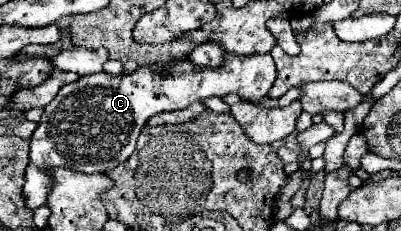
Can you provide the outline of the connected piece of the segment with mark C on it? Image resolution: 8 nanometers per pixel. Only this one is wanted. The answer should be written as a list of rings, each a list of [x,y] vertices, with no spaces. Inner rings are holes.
[[[225,53],[223,65],[219,67],[199,67],[191,59],[173,59],[163,67],[151,63],[123,75],[93,73],[63,85],[57,97],[43,109],[41,121],[31,135],[31,163],[23,187],[27,205],[37,209],[47,203],[51,191],[51,169],[55,167],[73,169],[77,173],[105,173],[119,163],[125,163],[135,151],[139,133],[153,115],[187,109],[209,97],[223,99],[229,93],[237,93],[243,101],[259,103],[267,97],[275,77],[277,71],[269,53]]]

